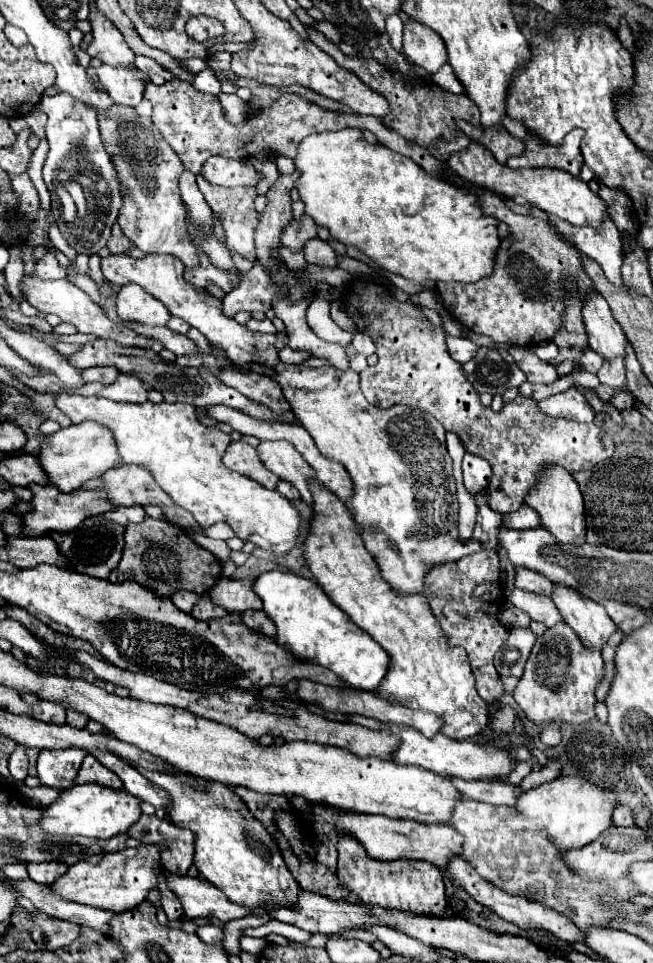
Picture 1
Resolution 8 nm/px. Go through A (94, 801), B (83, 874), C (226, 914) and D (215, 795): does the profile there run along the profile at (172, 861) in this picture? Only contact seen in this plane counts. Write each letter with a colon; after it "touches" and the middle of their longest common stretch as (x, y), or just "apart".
A: touches (134, 823)
B: touches (159, 851)
C: touches (178, 874)
D: touches (190, 830)

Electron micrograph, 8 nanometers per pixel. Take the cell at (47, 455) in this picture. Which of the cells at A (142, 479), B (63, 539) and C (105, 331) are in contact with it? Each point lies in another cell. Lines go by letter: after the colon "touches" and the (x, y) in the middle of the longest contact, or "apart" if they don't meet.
A: touches (110, 468)
B: apart
C: apart

